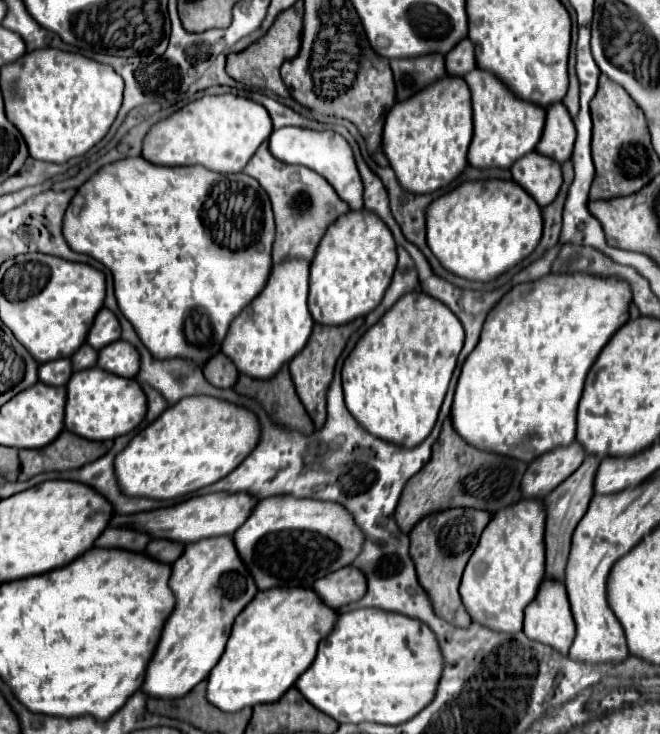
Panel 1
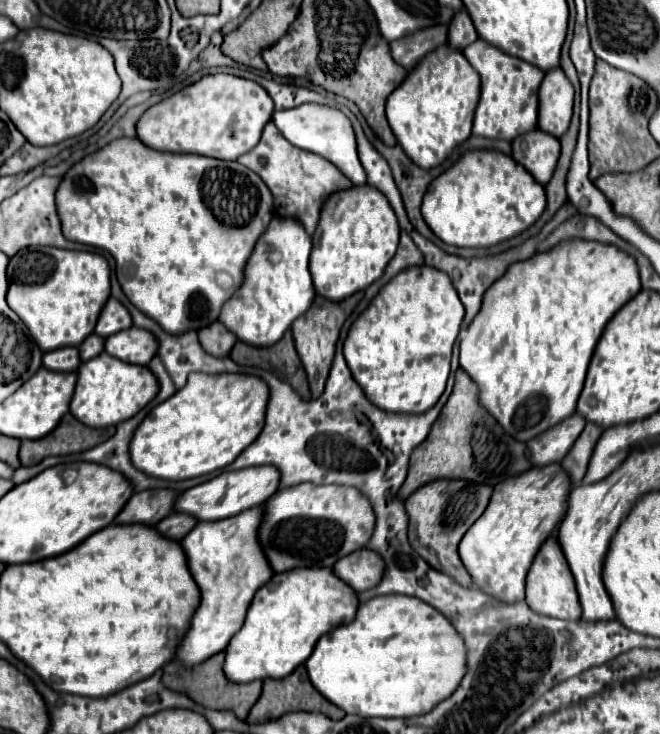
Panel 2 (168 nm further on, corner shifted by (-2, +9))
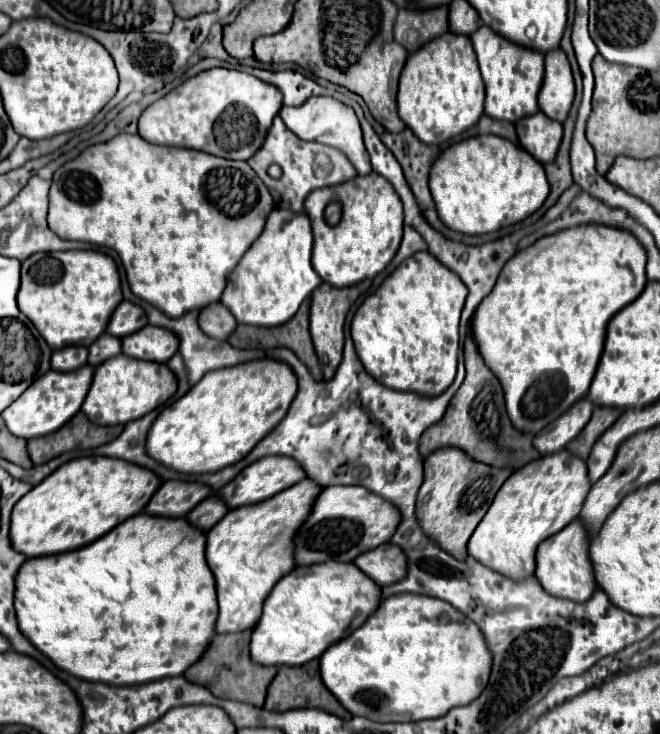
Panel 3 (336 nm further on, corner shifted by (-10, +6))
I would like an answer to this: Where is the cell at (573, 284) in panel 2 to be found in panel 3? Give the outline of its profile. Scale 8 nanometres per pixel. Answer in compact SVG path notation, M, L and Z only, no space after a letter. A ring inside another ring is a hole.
M582 224L544 236L516 252L516 256L504 264L504 272L500 272L500 280L496 288L492 288L492 296L486 296L474 312L472 330L484 362L504 388L506 410L514 428L536 434L588 394L602 354L608 320L636 300L644 286L644 246L632 234L606 224Z

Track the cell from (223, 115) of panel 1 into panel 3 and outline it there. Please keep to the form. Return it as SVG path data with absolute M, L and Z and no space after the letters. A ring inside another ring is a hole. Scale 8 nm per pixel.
M210 68L188 78L178 88L152 102L138 120L138 134L152 144L194 148L230 160L248 160L264 144L266 132L280 108L280 92L276 92L270 84L264 84L252 74L240 70ZM226 112L228 120L224 120ZM218 120L226 122L228 150L216 138L214 126Z

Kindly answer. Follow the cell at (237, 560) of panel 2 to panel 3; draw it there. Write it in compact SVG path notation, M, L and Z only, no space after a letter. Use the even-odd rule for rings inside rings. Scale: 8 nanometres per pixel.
M304 478L304 482L286 488L266 500L264 504L248 504L248 508L230 510L210 532L206 542L206 560L216 578L220 616L216 630L240 632L252 628L260 616L264 600L268 598L274 584L294 570L292 560L292 532L300 528L300 520L308 516L312 500L324 488L314 480Z

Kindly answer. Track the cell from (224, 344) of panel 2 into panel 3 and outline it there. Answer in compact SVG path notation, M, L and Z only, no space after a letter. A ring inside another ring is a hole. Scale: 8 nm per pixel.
M216 302L200 310L198 324L204 334L218 338L218 340L226 340L236 328L236 318L228 312L228 308L224 308L222 302Z

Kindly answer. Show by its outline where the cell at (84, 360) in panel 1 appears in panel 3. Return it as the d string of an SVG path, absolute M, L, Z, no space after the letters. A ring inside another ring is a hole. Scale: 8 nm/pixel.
M102 334L92 346L90 346L90 354L88 354L88 364L98 366L104 360L116 356L122 352L122 340L112 336L112 334Z

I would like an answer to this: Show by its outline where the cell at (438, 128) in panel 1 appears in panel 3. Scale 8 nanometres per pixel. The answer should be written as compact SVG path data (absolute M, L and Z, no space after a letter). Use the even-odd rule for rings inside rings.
M444 32L408 56L398 84L398 114L424 144L442 144L478 122L484 84L468 36Z

